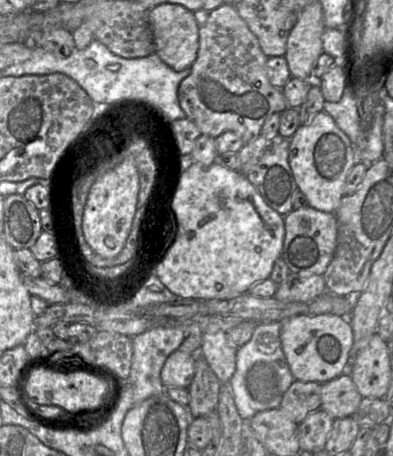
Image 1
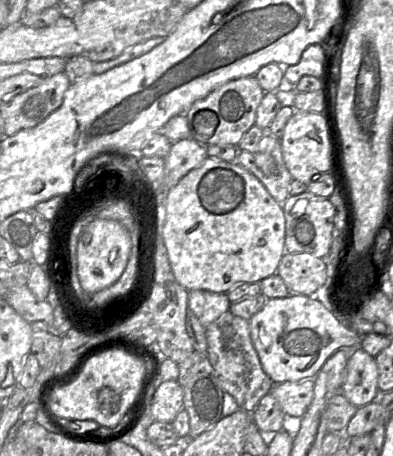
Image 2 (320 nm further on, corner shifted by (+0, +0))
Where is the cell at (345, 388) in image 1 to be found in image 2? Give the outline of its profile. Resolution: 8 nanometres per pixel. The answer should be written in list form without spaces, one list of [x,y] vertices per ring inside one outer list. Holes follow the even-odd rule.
[[[315,378],[274,384],[269,391],[290,419],[301,419],[314,397]]]

